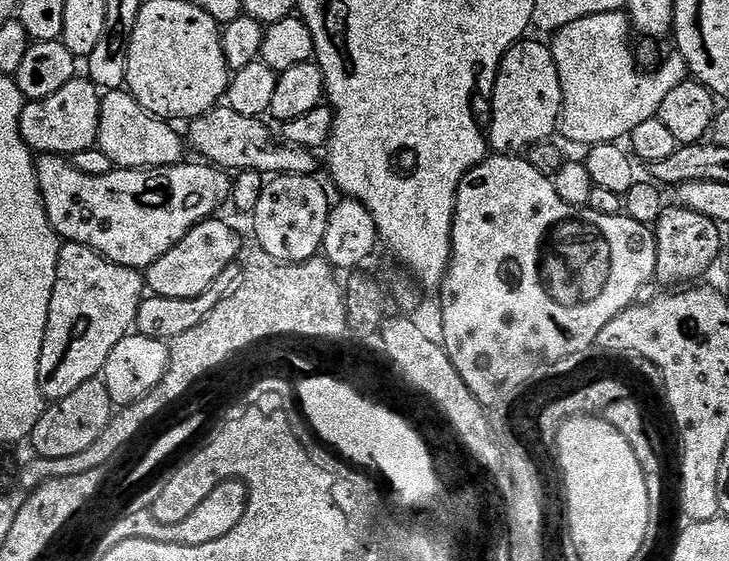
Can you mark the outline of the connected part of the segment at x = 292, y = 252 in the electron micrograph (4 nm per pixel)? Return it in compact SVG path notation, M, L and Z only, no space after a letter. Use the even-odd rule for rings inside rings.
M290 174L273 176L265 183L262 198L258 198L258 206L250 214L259 251L281 264L301 264L321 255L332 204L318 181L316 176Z

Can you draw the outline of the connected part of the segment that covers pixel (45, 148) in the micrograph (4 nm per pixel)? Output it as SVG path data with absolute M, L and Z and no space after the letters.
M77 78L66 82L50 98L25 103L20 133L33 153L74 158L87 148L97 147L100 138L100 98L102 92L91 80Z

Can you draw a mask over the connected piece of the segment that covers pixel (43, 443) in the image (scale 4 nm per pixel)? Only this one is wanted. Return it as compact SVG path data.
M103 379L82 382L78 390L73 390L68 397L51 401L38 418L30 437L30 445L37 457L70 458L70 454L82 454L82 450L90 450L98 438L102 438L102 430L114 415L114 405L110 398L110 390L106 390Z

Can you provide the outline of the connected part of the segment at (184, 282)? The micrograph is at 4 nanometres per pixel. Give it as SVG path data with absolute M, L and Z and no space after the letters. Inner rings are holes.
M221 218L203 220L178 246L166 250L158 262L146 269L146 288L151 295L162 298L198 298L231 264L237 263L240 236Z

